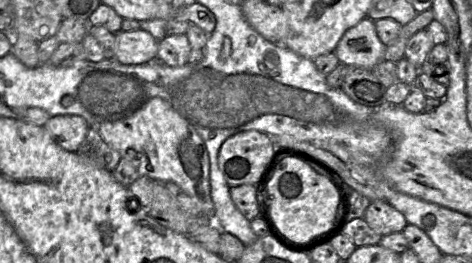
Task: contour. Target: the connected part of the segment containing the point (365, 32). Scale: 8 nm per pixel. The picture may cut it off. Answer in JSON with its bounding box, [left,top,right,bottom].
[334,17,386,70]

